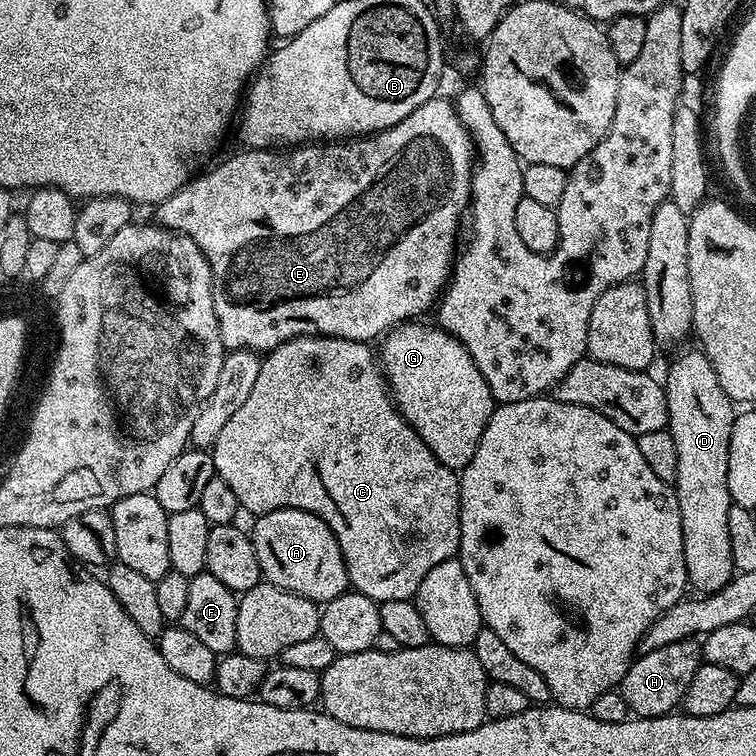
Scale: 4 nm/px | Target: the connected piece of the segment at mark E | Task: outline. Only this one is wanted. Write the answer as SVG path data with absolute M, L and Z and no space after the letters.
M433 98L422 102L414 114L406 114L402 122L367 138L352 138L347 142L309 142L291 150L250 148L240 150L237 156L221 162L217 168L209 167L186 181L170 198L155 209L155 219L163 227L189 236L202 250L212 275L214 314L218 318L218 330L222 334L225 349L246 348L249 352L267 354L278 346L293 340L295 336L337 336L347 340L363 340L383 337L396 327L420 318L423 312L431 313L448 286L452 266L458 255L456 235L462 232L462 213L472 198L472 174L474 171L474 141L472 134L458 118L455 103L451 99Z

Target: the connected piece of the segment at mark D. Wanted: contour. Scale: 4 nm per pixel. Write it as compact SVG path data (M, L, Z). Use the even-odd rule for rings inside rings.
M699 350L684 352L668 368L668 380L663 381L668 394L668 433L674 438L674 447L678 449L678 478L674 485L678 498L678 510L682 514L682 542L684 543L684 561L688 571L688 583L700 594L717 592L730 582L734 575L731 560L730 535L727 515L732 507L728 489L728 455L730 454L730 434L734 419L733 400L722 390L714 366Z

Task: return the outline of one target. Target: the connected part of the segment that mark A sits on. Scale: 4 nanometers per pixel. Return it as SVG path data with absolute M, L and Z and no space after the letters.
M283 508L255 517L254 523L250 535L258 554L261 577L267 583L310 598L321 606L349 591L348 571L338 538L334 538L330 526L326 526L322 518L306 510Z

